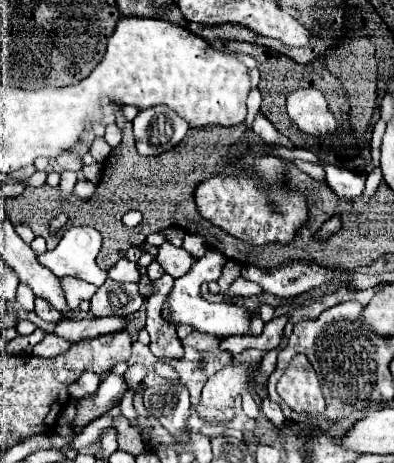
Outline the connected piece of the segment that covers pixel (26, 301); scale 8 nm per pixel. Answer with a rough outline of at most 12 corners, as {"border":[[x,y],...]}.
{"border":[[20,283],[16,300],[25,311],[34,311],[32,294],[25,294],[25,284]]}

